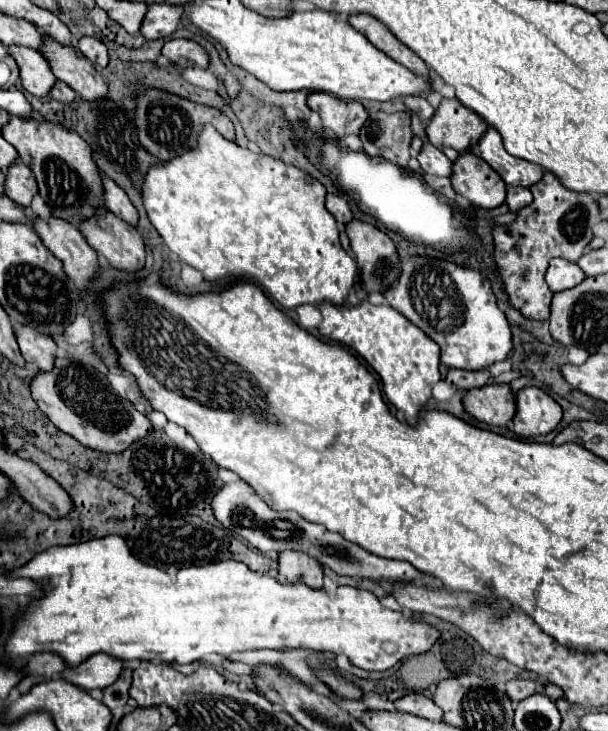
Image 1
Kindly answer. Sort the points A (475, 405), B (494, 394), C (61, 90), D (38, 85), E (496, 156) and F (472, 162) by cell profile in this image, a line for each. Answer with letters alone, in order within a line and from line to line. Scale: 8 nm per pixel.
A B
C
D
E
F

